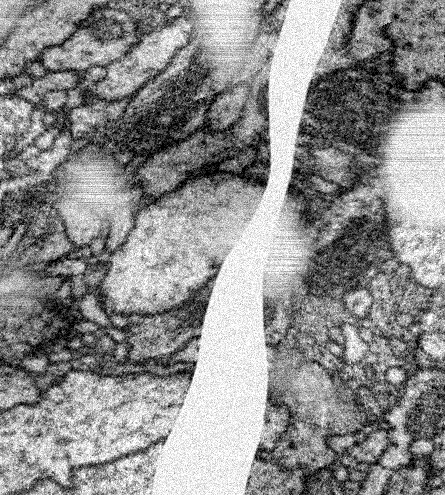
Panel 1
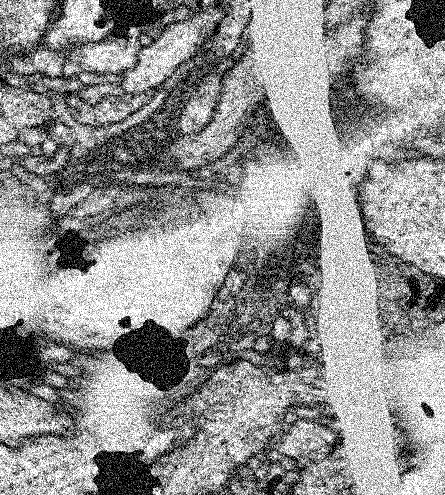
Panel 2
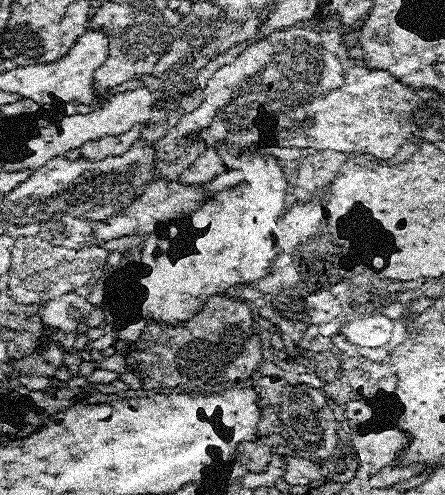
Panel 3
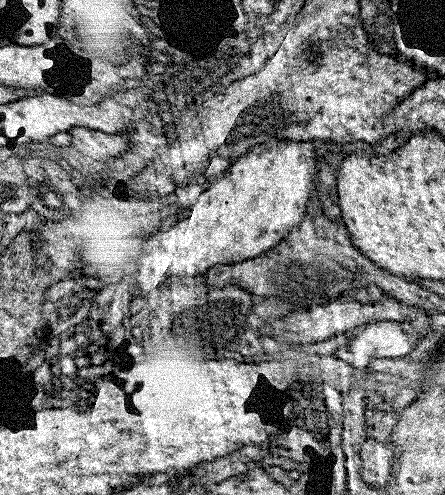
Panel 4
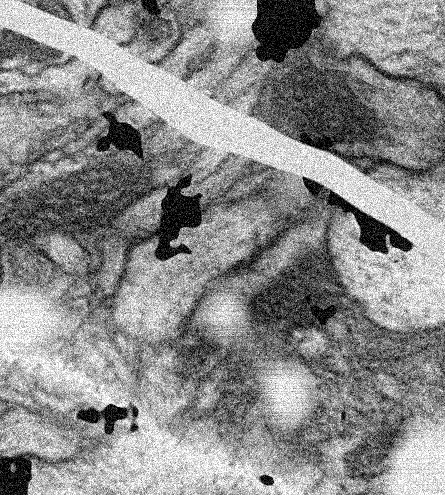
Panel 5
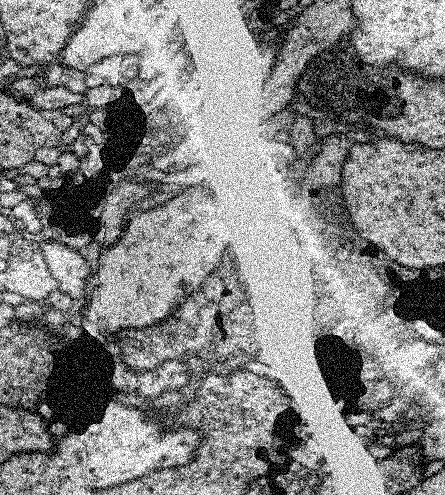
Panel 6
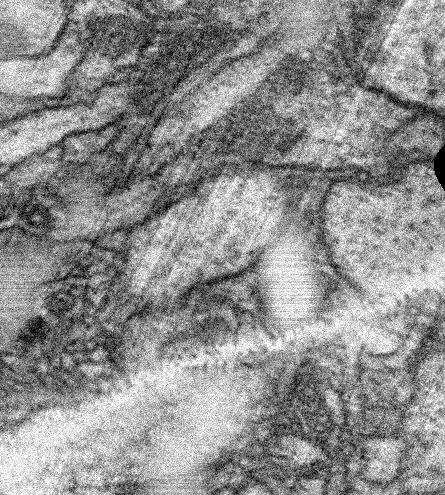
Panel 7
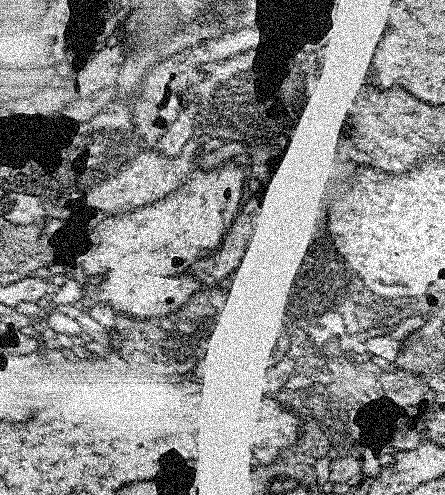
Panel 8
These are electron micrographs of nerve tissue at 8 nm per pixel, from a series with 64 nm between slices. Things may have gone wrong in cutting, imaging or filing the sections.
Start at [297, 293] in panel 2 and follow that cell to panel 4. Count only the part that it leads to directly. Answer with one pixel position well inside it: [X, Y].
[304, 328]

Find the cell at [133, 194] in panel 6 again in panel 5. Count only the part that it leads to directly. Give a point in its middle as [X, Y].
[113, 248]

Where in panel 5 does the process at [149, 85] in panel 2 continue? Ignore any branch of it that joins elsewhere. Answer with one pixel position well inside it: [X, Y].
[143, 113]

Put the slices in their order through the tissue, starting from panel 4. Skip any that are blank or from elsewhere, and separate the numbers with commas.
4, 7, 3, 8, 5, 1, 6, 2

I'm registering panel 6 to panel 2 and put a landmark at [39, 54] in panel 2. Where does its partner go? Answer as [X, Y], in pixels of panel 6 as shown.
[61, 68]

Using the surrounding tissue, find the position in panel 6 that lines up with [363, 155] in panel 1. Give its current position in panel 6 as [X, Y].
[326, 128]

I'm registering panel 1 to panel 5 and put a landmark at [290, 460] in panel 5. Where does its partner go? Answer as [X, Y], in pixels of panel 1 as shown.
[354, 429]

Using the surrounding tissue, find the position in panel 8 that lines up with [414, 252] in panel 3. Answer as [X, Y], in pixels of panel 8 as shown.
[418, 266]

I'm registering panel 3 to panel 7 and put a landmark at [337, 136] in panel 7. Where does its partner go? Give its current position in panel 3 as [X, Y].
[344, 117]

